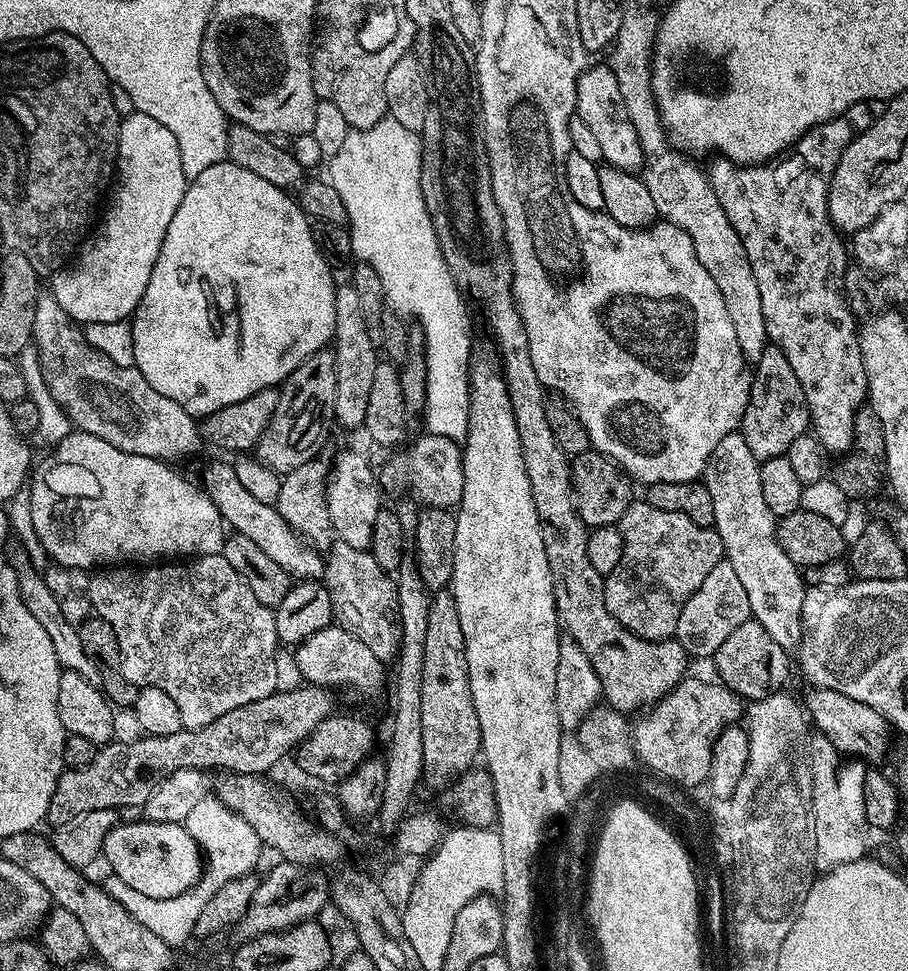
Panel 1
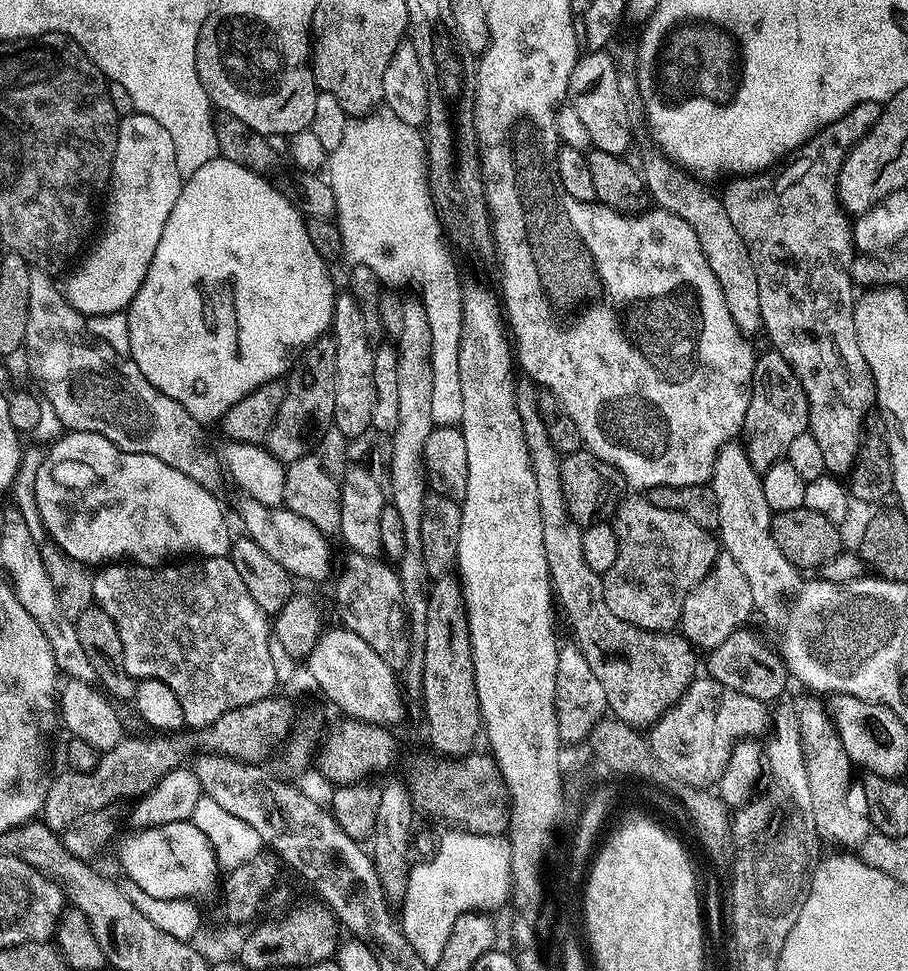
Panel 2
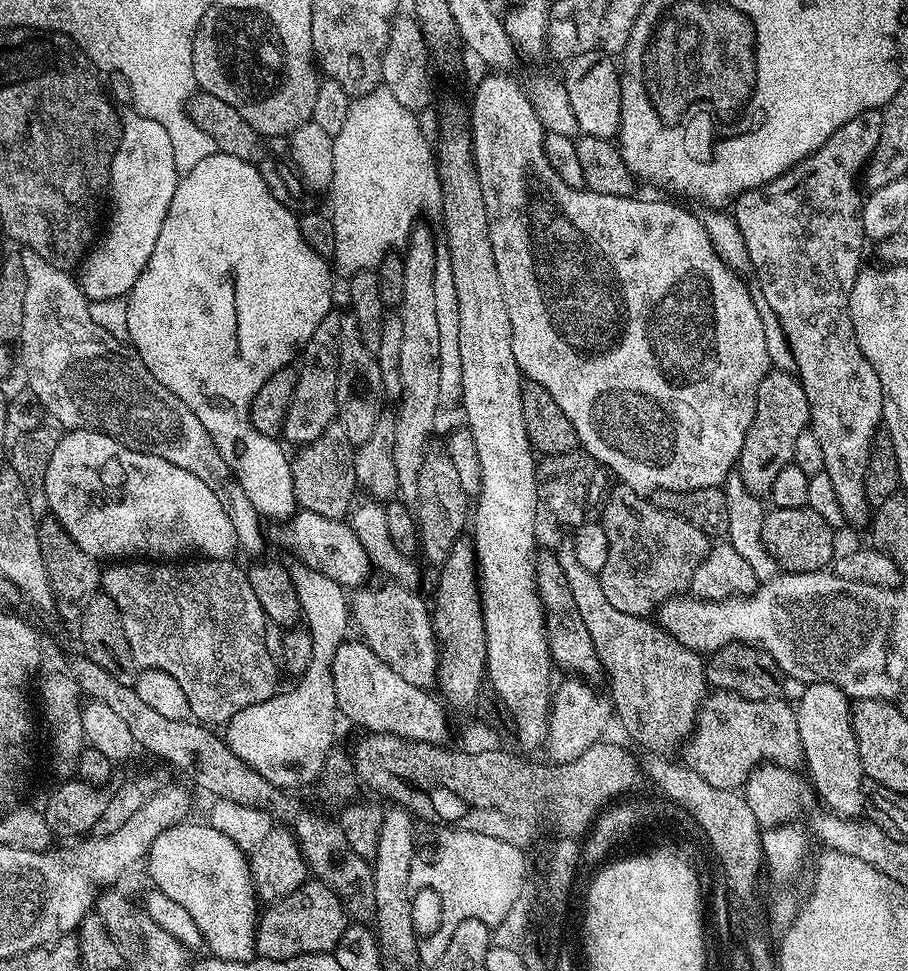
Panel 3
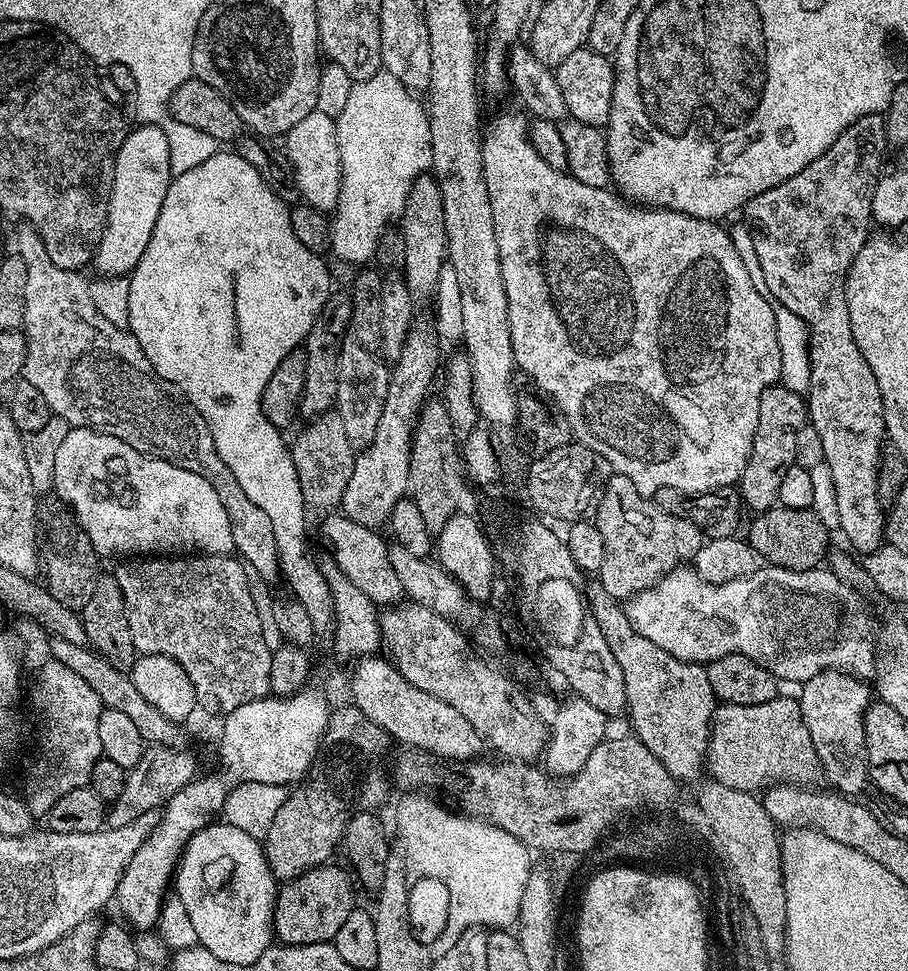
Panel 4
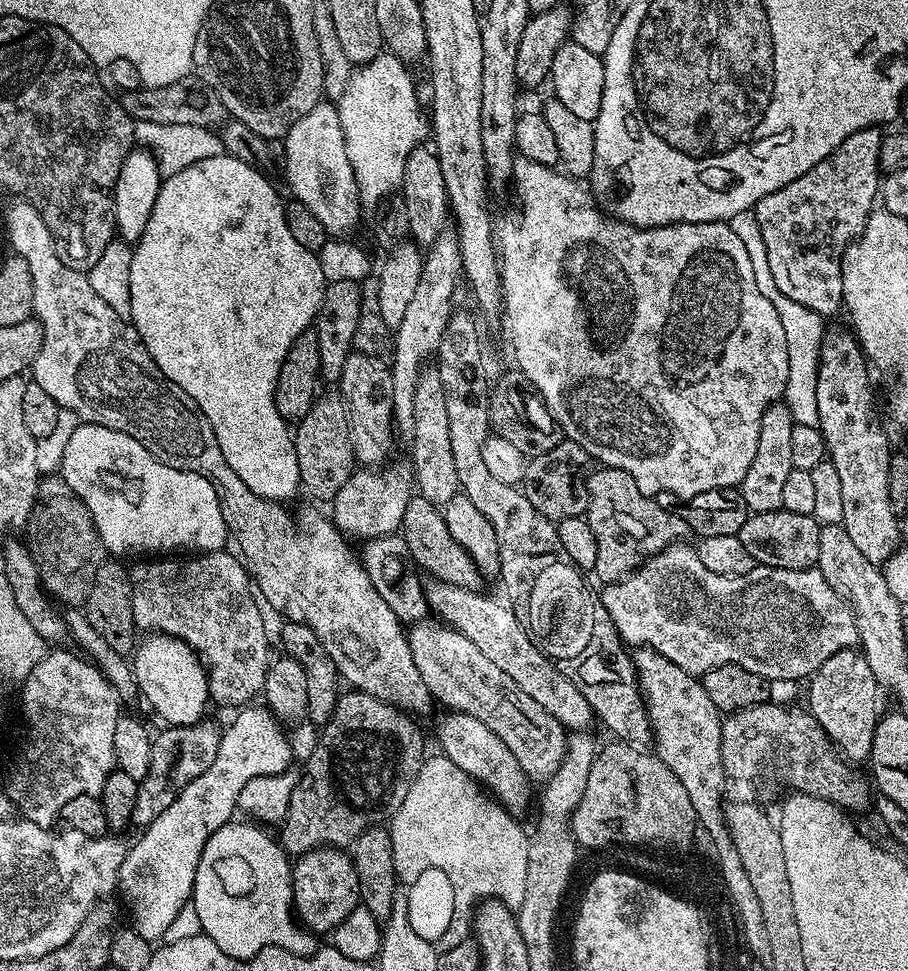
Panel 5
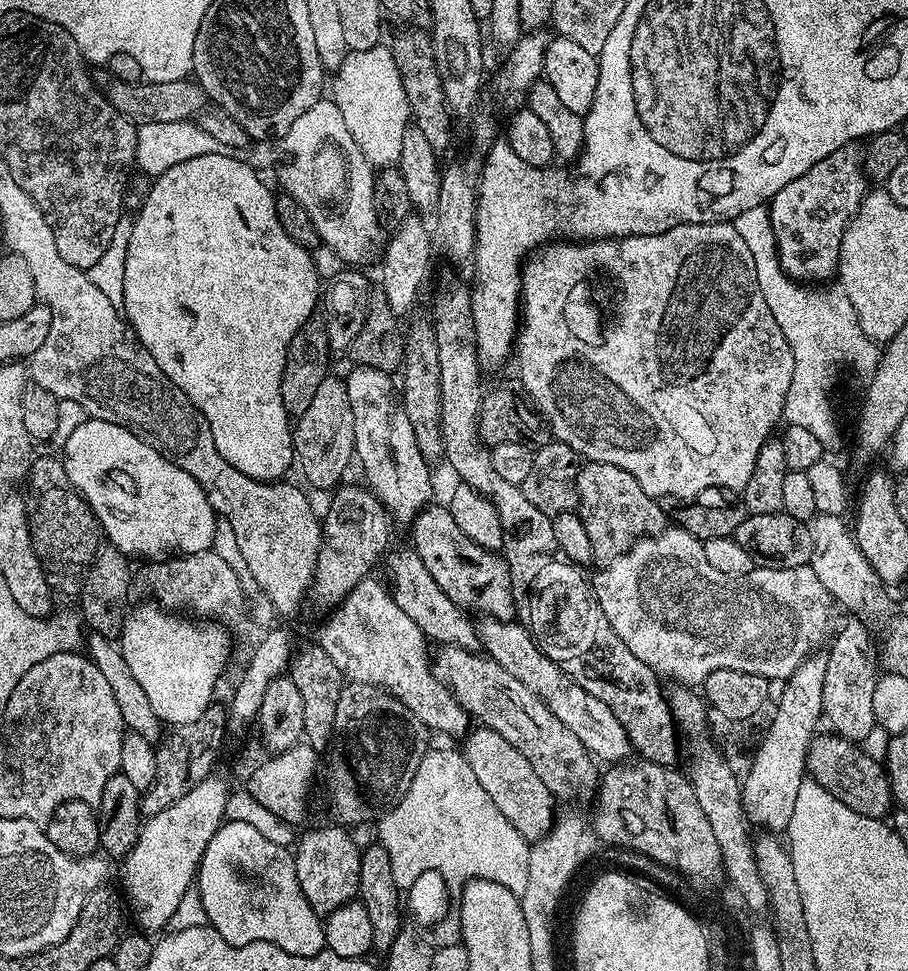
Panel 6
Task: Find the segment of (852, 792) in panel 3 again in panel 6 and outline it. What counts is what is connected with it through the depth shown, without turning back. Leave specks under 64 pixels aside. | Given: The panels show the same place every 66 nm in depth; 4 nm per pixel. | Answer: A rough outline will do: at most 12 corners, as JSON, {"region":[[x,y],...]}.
{"region":[[843,623],[827,653],[823,717],[864,742],[876,725],[867,623]]}

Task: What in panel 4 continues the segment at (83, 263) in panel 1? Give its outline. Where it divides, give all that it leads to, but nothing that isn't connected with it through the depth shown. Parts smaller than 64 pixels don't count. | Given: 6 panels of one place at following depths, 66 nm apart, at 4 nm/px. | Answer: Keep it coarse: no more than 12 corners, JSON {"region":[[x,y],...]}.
{"region":[[157,124],[116,155],[94,257],[104,278],[136,269],[173,178]]}

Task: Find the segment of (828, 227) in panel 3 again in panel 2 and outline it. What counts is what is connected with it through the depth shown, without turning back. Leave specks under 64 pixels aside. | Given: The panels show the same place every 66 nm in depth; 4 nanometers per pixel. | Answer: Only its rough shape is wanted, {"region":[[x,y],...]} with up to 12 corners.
{"region":[[862,102],[722,192],[763,331],[826,473],[856,464],[876,383],[854,334],[836,186]]}

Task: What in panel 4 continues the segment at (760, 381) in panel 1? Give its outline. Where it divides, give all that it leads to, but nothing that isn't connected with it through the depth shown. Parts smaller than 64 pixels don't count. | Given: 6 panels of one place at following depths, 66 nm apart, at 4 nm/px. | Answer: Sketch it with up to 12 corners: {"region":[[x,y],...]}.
{"region":[[777,382],[758,402],[758,430],[738,491],[759,514],[779,505],[806,422],[801,393]]}

